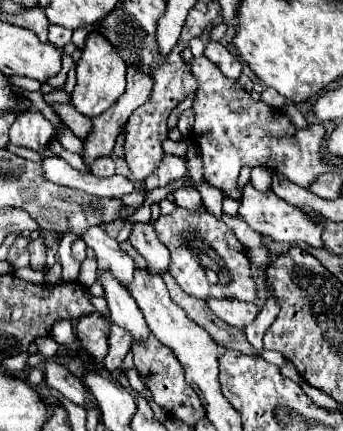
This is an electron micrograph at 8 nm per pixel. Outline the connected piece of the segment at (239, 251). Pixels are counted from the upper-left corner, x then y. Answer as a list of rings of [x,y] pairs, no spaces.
[[[176,208],[170,216],[160,216],[154,222],[154,230],[158,240],[170,248],[172,264],[170,274],[182,286],[186,294],[196,298],[236,298],[242,302],[258,300],[258,286],[250,272],[250,260],[246,256],[244,246],[238,242],[234,232],[218,218],[214,218],[208,210],[190,212]]]

